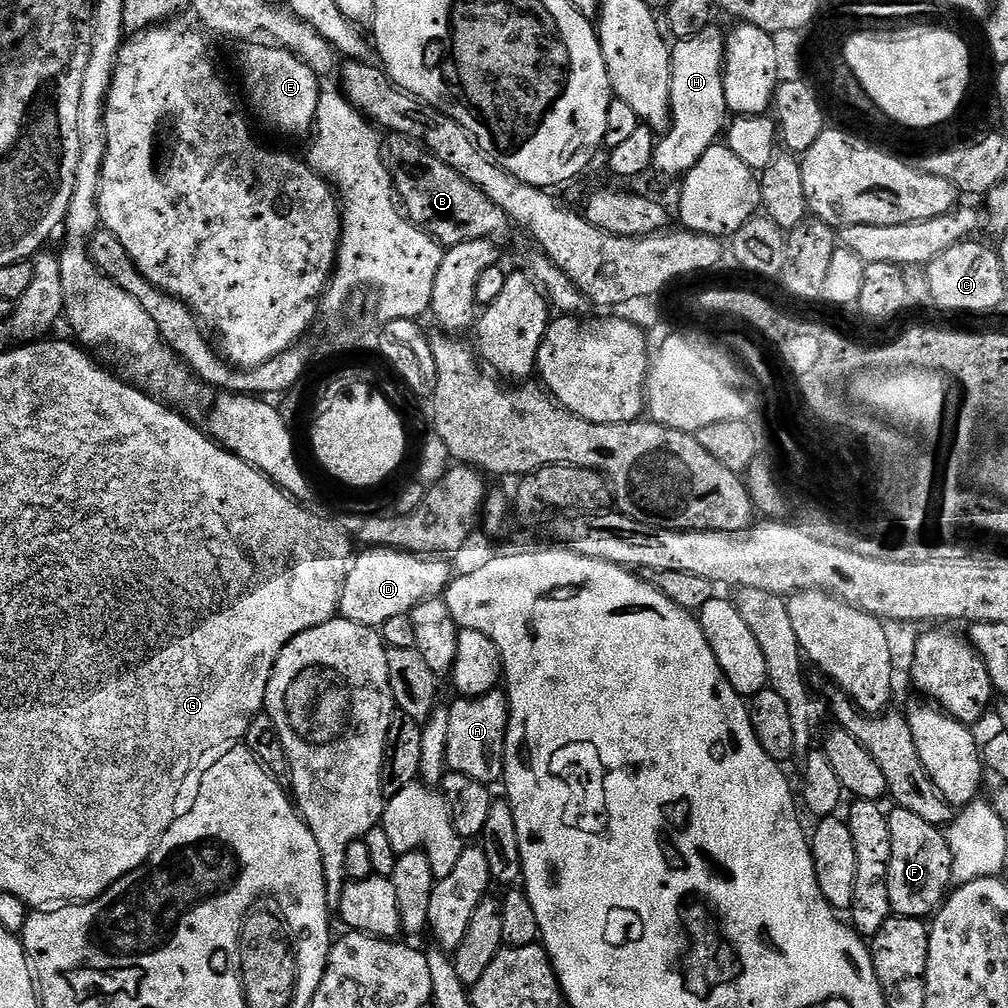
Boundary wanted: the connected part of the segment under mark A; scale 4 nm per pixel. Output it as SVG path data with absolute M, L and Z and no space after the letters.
M503 691L487 692L484 696L456 698L448 708L450 734L446 742L446 764L474 782L489 786L504 778L504 739L508 733L508 698Z

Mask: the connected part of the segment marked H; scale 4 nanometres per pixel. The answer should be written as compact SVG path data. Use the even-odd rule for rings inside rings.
M716 26L702 30L702 34L694 34L685 40L676 40L672 50L672 81L670 82L670 106L672 107L672 123L668 131L656 141L656 153L652 159L655 171L664 176L683 177L710 150L712 145L721 139L730 113L726 106L726 90L724 89L724 46L725 33L719 32Z

